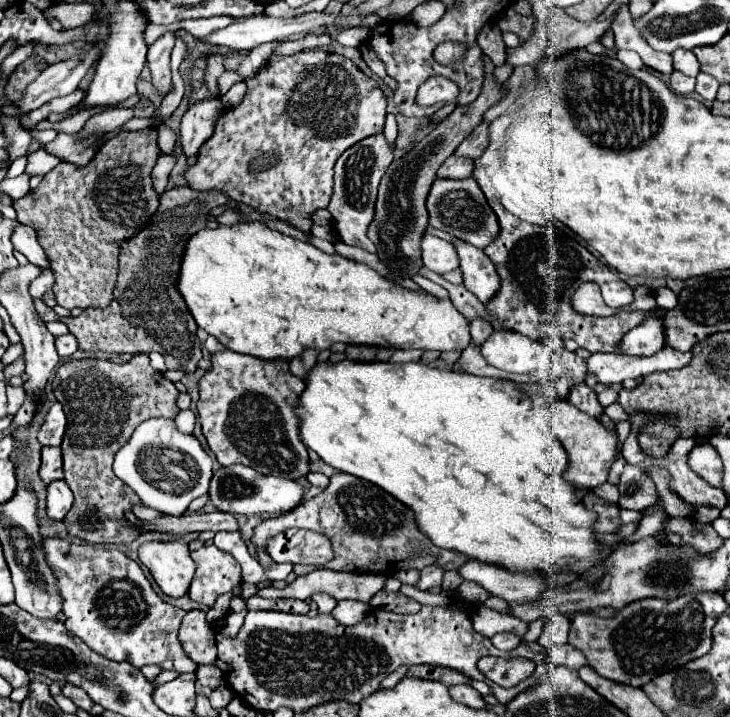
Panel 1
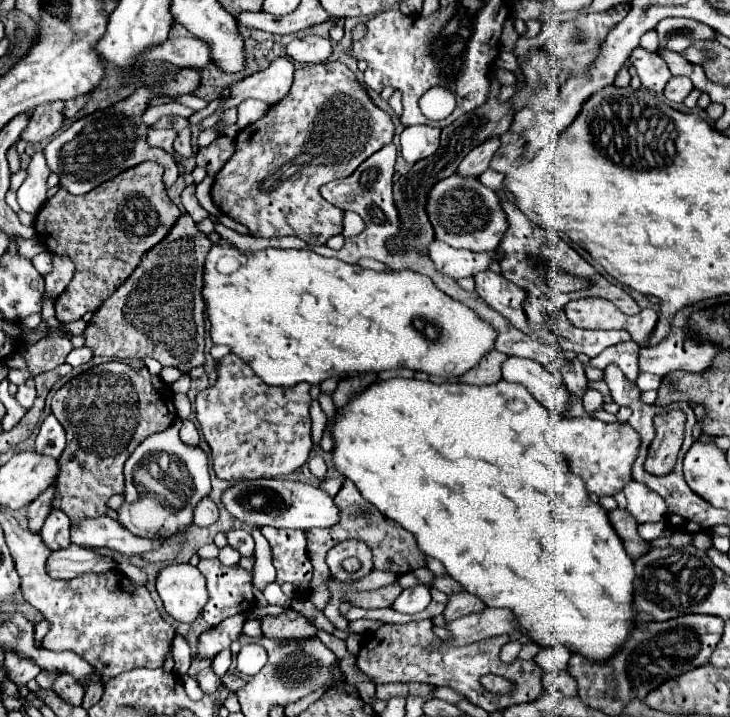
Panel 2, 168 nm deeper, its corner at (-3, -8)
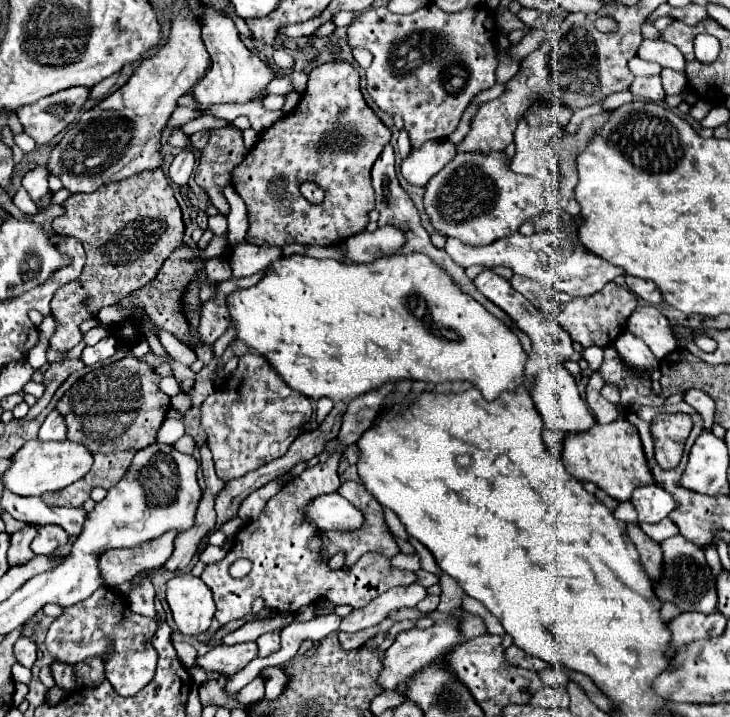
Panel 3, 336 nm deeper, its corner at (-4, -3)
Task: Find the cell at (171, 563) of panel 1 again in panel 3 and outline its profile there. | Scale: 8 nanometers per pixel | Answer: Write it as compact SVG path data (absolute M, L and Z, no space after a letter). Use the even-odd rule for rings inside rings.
M190 572L178 574L166 584L166 600L182 634L206 632L214 616L214 598L202 578Z

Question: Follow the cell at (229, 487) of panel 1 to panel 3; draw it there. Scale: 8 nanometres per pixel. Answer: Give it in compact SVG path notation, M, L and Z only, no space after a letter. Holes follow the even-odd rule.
M338 492L320 494L304 506L304 516L318 530L356 530L362 526L362 512Z

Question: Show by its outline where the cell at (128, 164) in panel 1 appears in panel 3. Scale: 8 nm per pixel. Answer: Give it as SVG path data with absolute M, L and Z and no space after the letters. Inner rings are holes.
M160 168L138 172L130 180L106 184L92 194L72 194L62 202L62 208L64 214L54 218L52 226L58 234L74 236L82 242L86 264L82 274L62 286L52 298L52 316L58 320L58 328L50 340L50 348L58 352L66 352L82 340L78 330L82 320L94 318L100 308L112 306L130 290L150 282L162 260L184 238L180 206Z

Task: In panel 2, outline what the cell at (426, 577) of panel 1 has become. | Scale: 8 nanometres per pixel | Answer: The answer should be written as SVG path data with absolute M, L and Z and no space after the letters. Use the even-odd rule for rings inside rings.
M417 585L411 589L403 589L403 593L393 601L391 609L399 613L419 613L431 603L429 587L427 585Z

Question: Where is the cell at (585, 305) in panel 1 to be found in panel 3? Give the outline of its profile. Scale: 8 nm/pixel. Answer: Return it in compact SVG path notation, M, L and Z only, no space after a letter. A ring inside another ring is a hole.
M636 306L636 310L632 312L632 316L628 318L628 330L632 336L640 338L646 342L646 346L662 360L666 354L676 350L676 338L672 336L672 326L668 322L668 318L654 306Z

